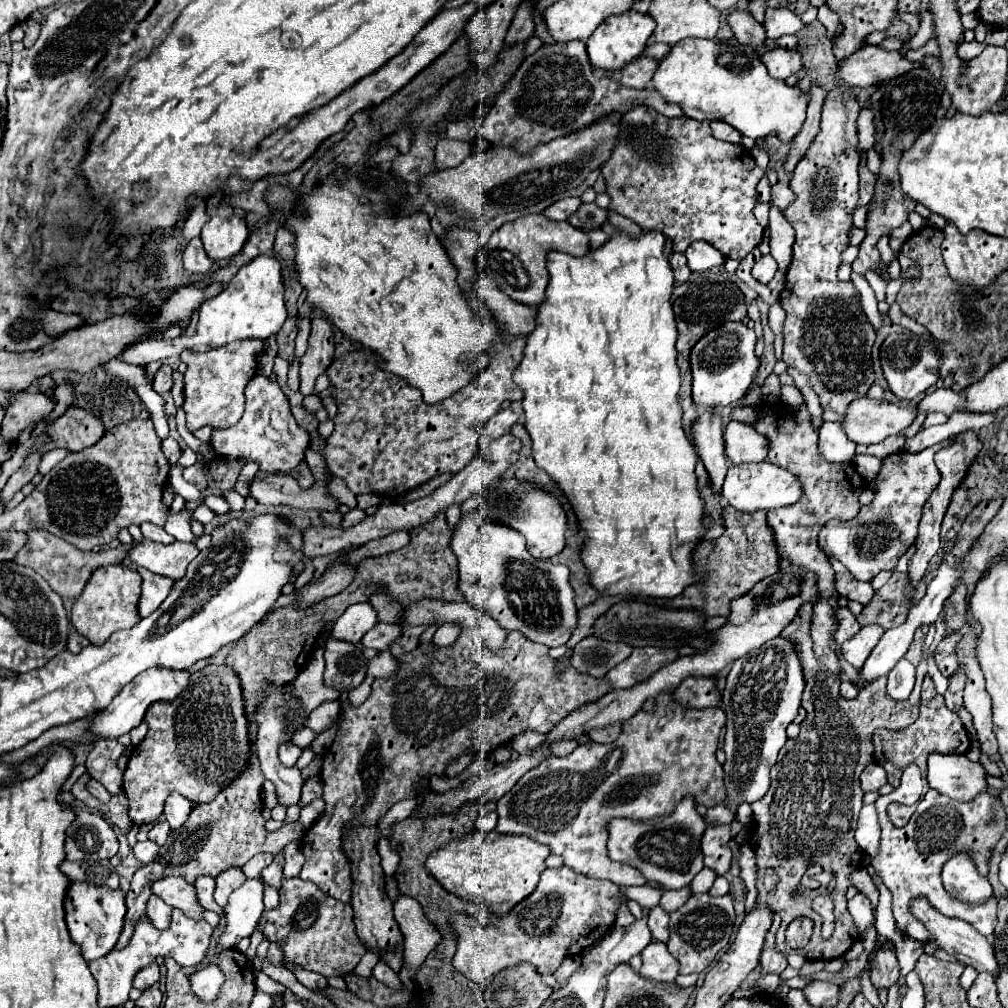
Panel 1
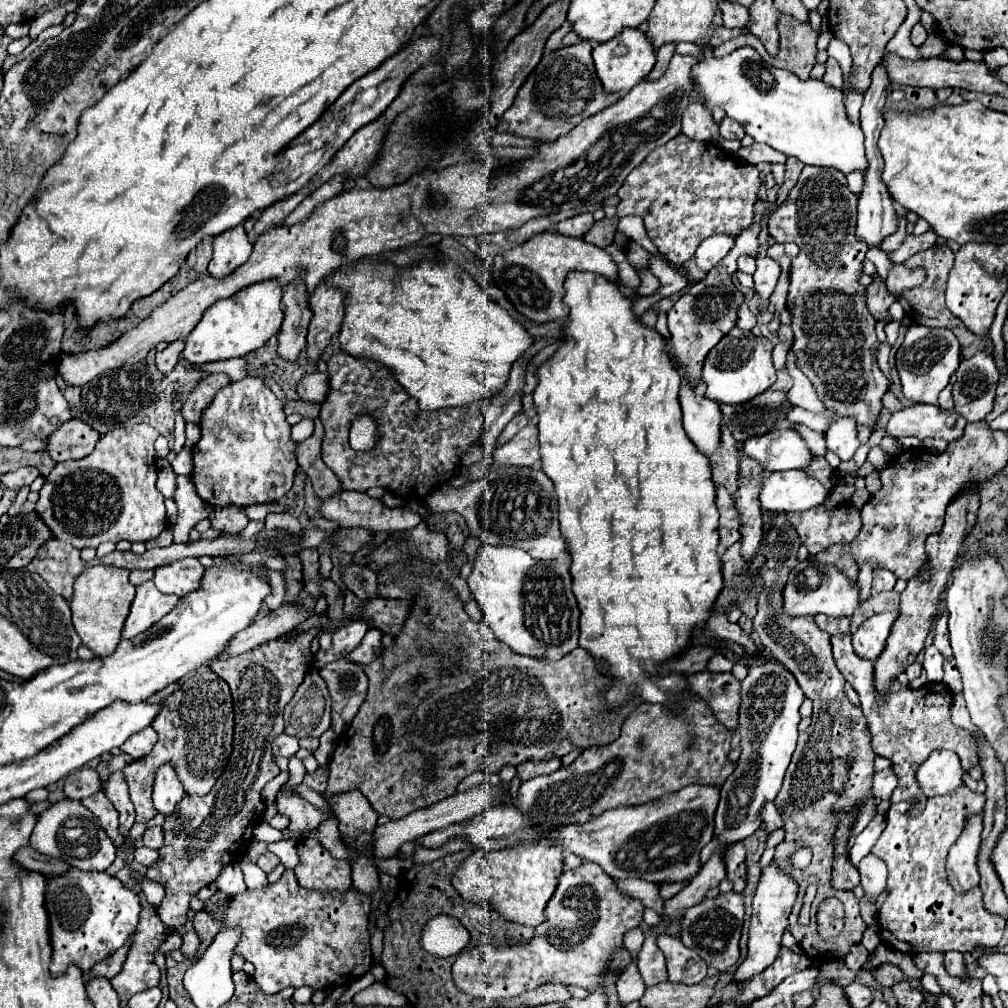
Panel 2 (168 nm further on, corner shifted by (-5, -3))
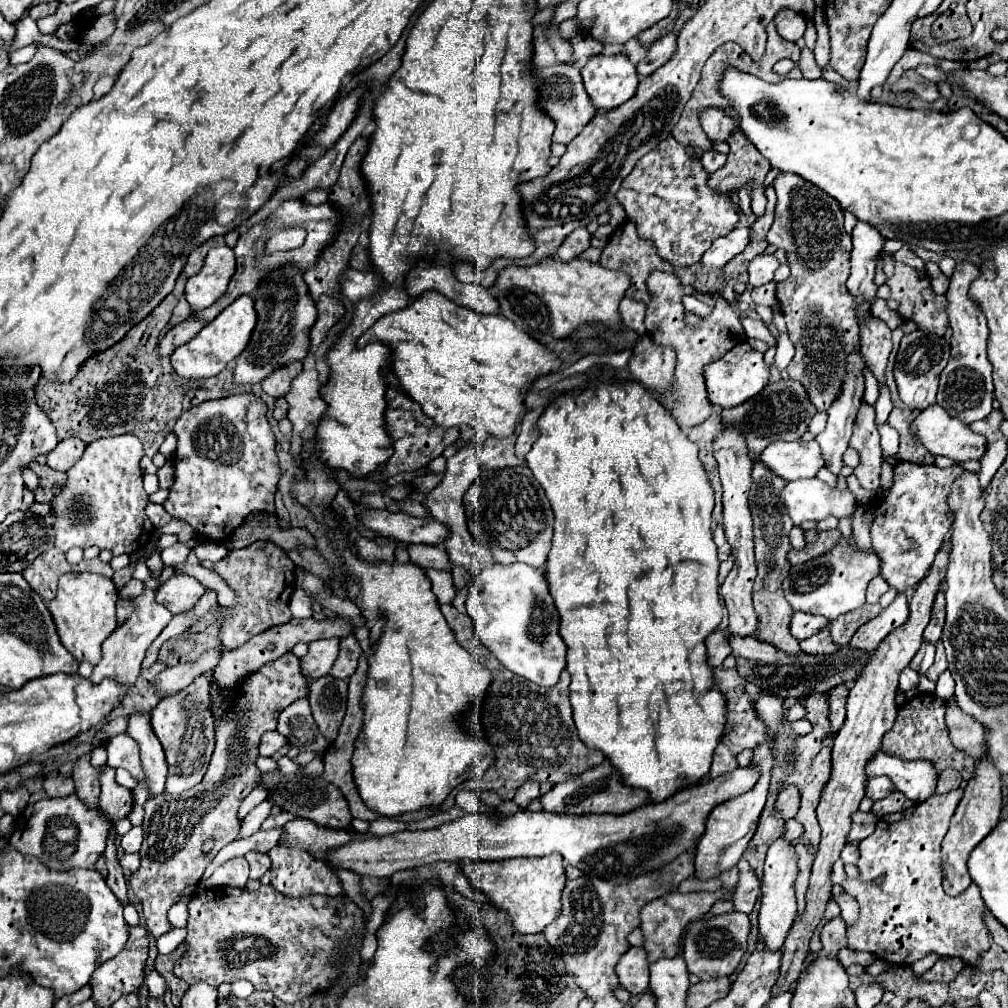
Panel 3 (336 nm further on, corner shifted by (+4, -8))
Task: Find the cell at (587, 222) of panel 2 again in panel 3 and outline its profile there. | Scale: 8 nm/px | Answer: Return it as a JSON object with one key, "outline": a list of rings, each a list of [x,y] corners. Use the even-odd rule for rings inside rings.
{"outline":[[[579,227],[575,231],[571,231],[563,243],[557,249],[557,259],[565,261],[565,259],[575,259],[581,255],[581,251],[585,251],[589,247],[591,241],[591,233],[585,227]]]}

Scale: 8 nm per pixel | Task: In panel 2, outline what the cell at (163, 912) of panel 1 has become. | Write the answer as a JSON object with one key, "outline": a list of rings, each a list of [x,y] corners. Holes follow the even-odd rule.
{"outline":[[[144,908],[142,914],[140,914],[140,924],[138,924],[138,930],[132,938],[132,946],[128,950],[128,956],[126,956],[126,962],[122,964],[122,970],[110,980],[112,988],[118,992],[118,998],[122,1002],[126,1002],[128,998],[132,998],[136,992],[142,992],[146,988],[154,988],[158,986],[160,982],[160,970],[158,966],[154,964],[154,950],[168,938],[168,934],[172,934],[164,924],[162,920],[158,918],[156,910],[148,910]]]}

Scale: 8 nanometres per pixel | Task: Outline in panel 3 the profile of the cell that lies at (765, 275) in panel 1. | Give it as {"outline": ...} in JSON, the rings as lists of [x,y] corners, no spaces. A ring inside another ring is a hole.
{"outline":[[[759,255],[749,263],[749,285],[759,287],[773,279],[779,261],[773,255]]]}

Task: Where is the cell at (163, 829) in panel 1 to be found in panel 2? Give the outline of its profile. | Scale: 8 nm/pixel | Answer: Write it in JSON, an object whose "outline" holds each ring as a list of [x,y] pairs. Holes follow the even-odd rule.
{"outline":[[[160,826],[146,828],[146,832],[142,834],[142,844],[148,846],[148,848],[152,848],[152,850],[158,850],[162,846],[162,840],[164,840],[164,836],[162,836]]]}

